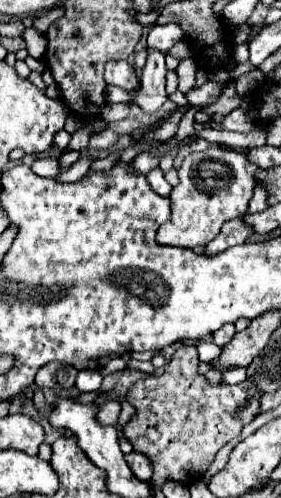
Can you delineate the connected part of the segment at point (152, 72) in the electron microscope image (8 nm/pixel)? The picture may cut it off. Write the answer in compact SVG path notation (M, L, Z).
M147 48L147 64L141 76L141 90L135 96L135 104L139 104L147 114L153 114L167 100L165 94L165 54L155 48Z

